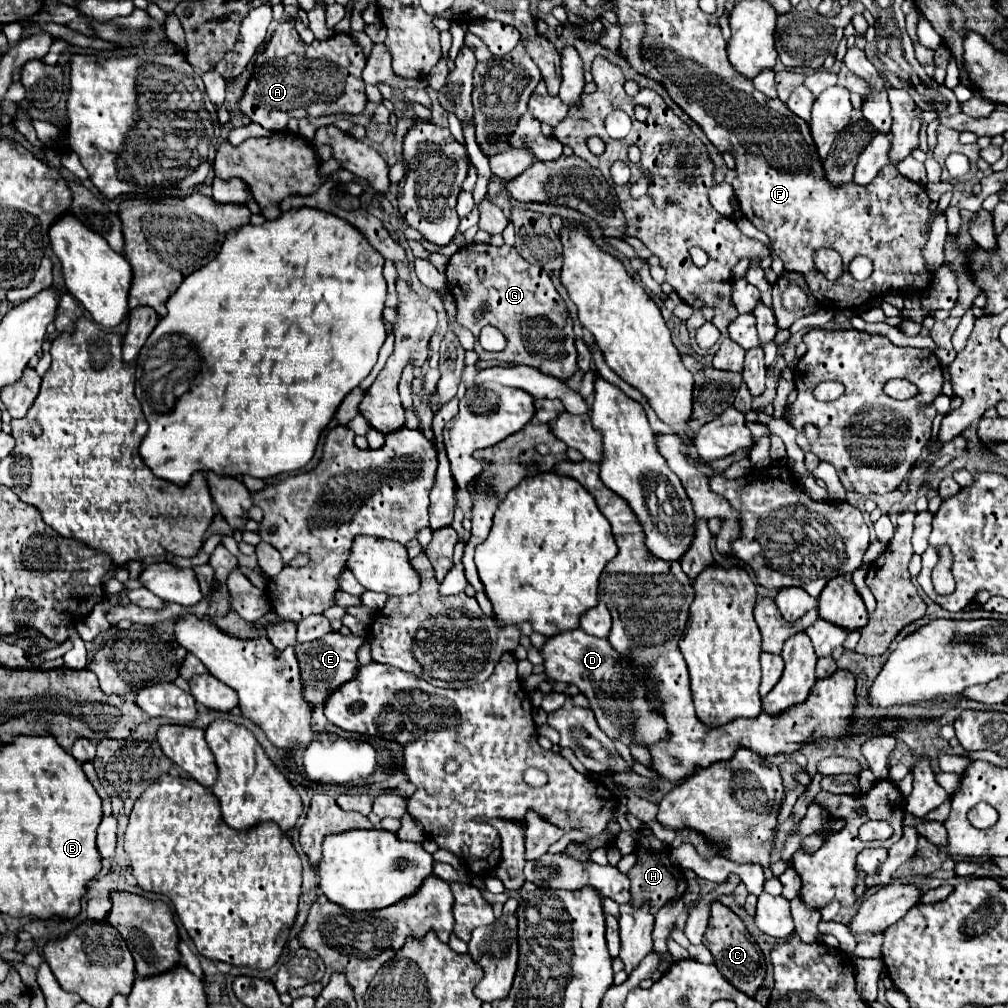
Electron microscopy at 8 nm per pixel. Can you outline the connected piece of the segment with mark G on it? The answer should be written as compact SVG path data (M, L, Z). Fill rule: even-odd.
M471 243L459 249L447 265L447 287L457 303L457 321L467 327L475 337L489 323L495 325L505 337L507 347L501 353L487 353L475 345L475 353L481 361L499 359L513 361L519 365L529 365L539 369L549 377L557 377L567 383L577 371L577 349L573 337L573 321L569 317L567 305L553 287L551 277L541 269L541 265L527 263L513 247L501 245L493 247L487 243ZM485 267L487 277L481 281L477 269ZM481 303L489 303L487 315L477 321L473 309Z

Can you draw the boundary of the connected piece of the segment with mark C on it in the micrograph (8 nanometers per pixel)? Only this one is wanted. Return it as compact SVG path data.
M713 901L709 911L711 911L711 915L709 915L707 931L703 935L703 945L713 953L717 969L733 987L737 987L739 991L743 991L747 995L755 995L755 991L761 987L761 983L765 979L765 957L761 957L757 941L749 935L741 917L735 915L723 903Z

